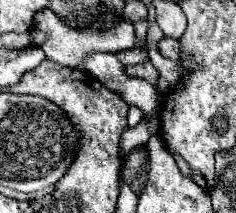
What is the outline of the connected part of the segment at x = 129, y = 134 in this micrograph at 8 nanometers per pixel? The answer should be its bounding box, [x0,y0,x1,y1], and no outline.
[121,118,159,158]

